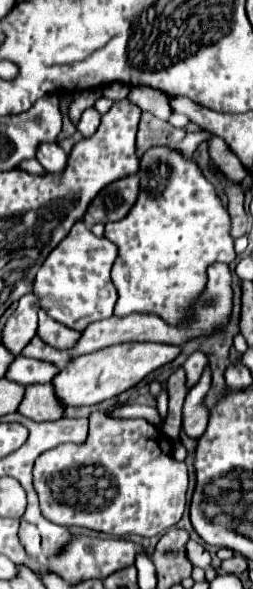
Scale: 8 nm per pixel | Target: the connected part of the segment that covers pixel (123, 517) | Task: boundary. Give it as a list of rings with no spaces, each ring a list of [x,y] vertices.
[[[101,411],[89,415],[89,435],[83,445],[57,445],[55,449],[41,453],[33,467],[33,485],[43,517],[57,525],[85,527],[113,537],[155,537],[171,529],[183,515],[187,483],[187,465],[175,461],[173,445],[163,431],[145,419],[113,419]]]

